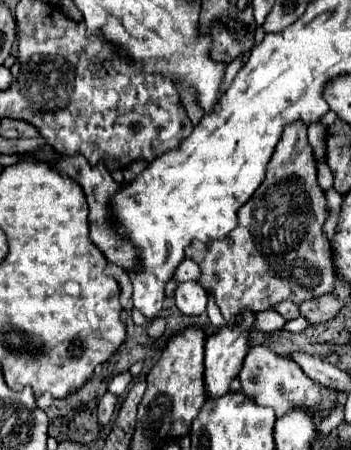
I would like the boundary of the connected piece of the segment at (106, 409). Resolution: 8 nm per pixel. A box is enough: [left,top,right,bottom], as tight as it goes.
[97,392,117,428]

